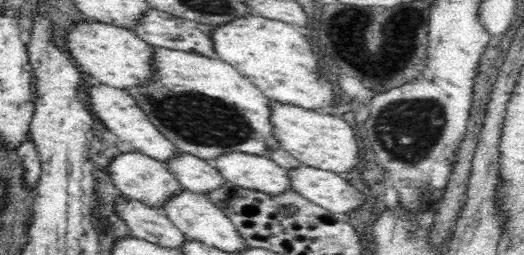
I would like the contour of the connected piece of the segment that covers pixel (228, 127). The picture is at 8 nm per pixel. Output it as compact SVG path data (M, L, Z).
M155 47L155 82L141 88L127 90L141 102L141 110L173 144L184 153L205 161L217 161L229 154L242 153L251 157L271 156L281 143L275 137L271 118L274 101L267 98L246 76L219 58L207 58L200 54L167 50Z

